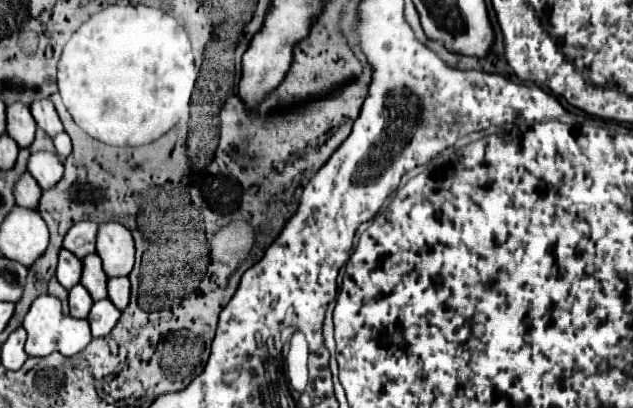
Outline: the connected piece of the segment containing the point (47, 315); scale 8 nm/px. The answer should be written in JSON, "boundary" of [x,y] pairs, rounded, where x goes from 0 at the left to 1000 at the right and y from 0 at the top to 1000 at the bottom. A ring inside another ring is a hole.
{"boundary":[[[70,718],[66,728],[57,728],[57,738],[51,738],[47,762],[38,777],[38,806],[43,814],[41,865],[47,875],[73,875],[82,860],[92,860],[104,875],[126,865],[145,831],[142,821],[142,797],[136,782],[117,782],[111,772],[98,772],[98,752],[95,752],[95,733]]]}

